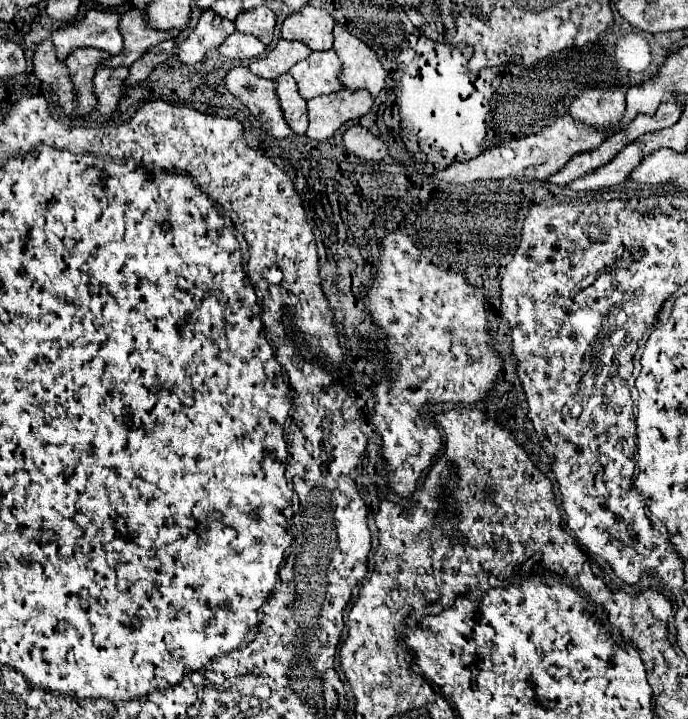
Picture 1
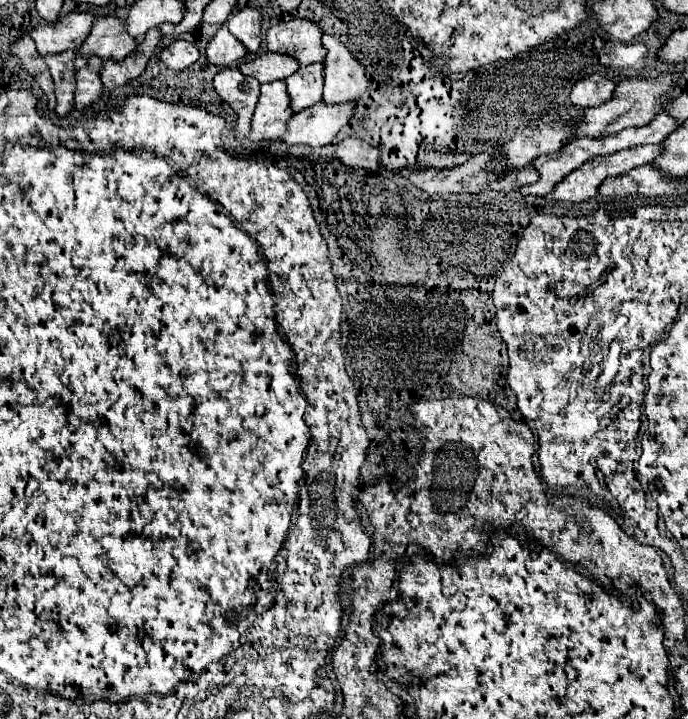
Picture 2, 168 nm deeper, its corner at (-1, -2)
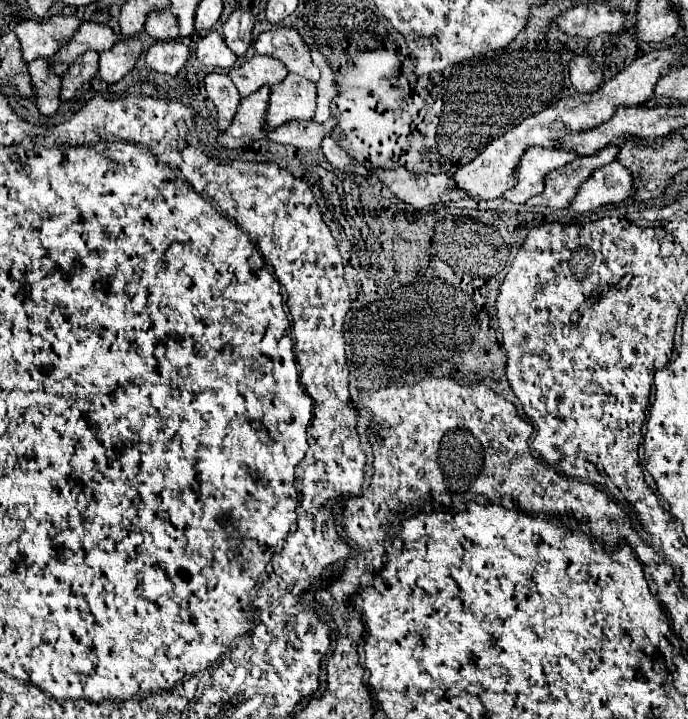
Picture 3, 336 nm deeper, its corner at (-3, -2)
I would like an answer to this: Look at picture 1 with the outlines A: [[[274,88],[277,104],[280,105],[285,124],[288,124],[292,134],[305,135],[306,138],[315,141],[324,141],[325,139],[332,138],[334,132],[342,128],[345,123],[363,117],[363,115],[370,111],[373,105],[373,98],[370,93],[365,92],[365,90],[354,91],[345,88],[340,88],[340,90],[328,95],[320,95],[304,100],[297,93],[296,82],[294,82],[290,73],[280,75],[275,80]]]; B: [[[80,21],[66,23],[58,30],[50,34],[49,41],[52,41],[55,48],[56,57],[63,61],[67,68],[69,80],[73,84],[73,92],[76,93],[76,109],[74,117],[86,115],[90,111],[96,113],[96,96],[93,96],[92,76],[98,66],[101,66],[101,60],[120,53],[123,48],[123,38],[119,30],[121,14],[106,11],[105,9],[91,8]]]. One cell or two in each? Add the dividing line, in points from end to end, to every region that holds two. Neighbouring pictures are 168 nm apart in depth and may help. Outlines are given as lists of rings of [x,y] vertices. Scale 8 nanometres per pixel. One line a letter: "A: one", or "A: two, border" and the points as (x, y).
A: two, border (307, 100), (307, 127), (304, 130), (305, 134)
B: two, border (109, 55), (99, 48), (80, 46), (74, 48), (63, 60)

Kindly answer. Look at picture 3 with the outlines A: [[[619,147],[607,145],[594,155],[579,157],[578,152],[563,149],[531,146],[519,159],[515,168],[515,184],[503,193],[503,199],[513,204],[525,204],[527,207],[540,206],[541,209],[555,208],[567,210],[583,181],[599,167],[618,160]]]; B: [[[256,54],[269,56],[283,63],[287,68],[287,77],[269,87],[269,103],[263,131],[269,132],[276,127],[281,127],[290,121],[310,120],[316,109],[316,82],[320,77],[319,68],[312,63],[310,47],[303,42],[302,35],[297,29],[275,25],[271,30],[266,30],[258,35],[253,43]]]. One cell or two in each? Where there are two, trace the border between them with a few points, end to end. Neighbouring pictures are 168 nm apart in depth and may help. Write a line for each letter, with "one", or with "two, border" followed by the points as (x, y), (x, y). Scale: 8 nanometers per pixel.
A: two, border (578, 157), (551, 170), (544, 178), (542, 191), (531, 196), (524, 203)
B: two, border (288, 74), (298, 74), (315, 82)

